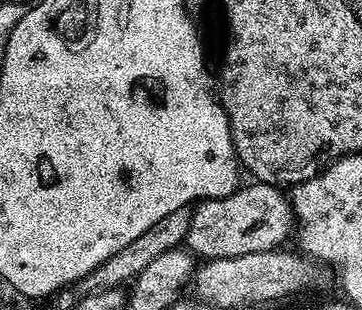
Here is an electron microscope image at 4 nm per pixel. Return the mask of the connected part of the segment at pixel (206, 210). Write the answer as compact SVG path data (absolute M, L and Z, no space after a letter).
M256 180L250 181L250 186L242 185L234 194L226 198L206 198L203 202L198 202L192 207L189 215L189 227L183 243L184 249L188 250L190 254L196 256L201 260L208 260L210 258L230 258L230 256L247 256L247 252L267 252L268 250L276 250L286 245L285 241L290 241L291 235L295 230L295 219L293 216L293 204L287 197L284 189L269 186L265 182L258 182Z

